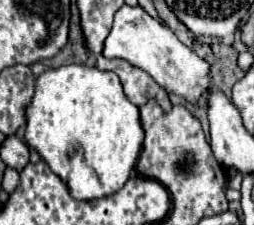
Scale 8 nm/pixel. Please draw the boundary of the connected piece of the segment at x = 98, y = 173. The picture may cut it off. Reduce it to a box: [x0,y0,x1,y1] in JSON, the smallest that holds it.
[26,65,144,201]

